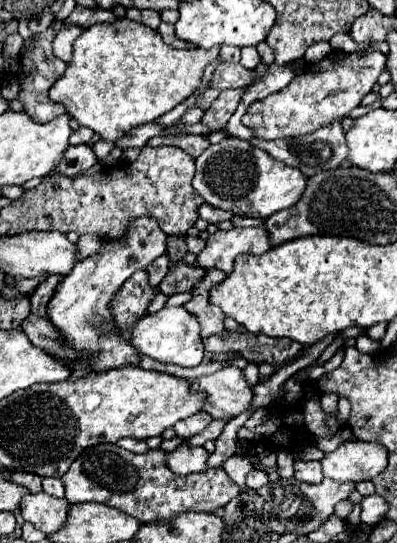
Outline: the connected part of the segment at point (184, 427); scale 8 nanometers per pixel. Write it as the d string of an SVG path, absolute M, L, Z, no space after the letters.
M198 412L198 414L194 414L194 416L186 418L186 420L182 420L182 422L176 422L174 430L176 430L176 436L178 436L178 438L186 440L186 438L190 438L190 436L200 434L210 422L212 422L210 414L206 414L206 412Z

